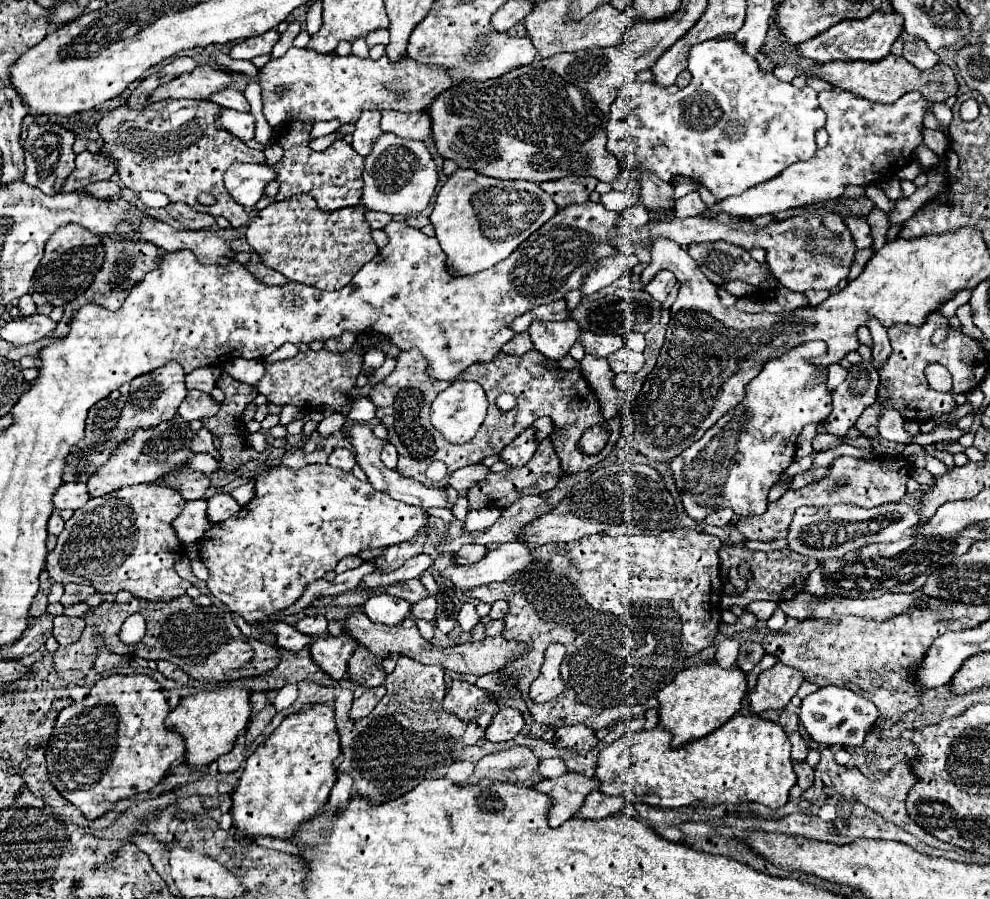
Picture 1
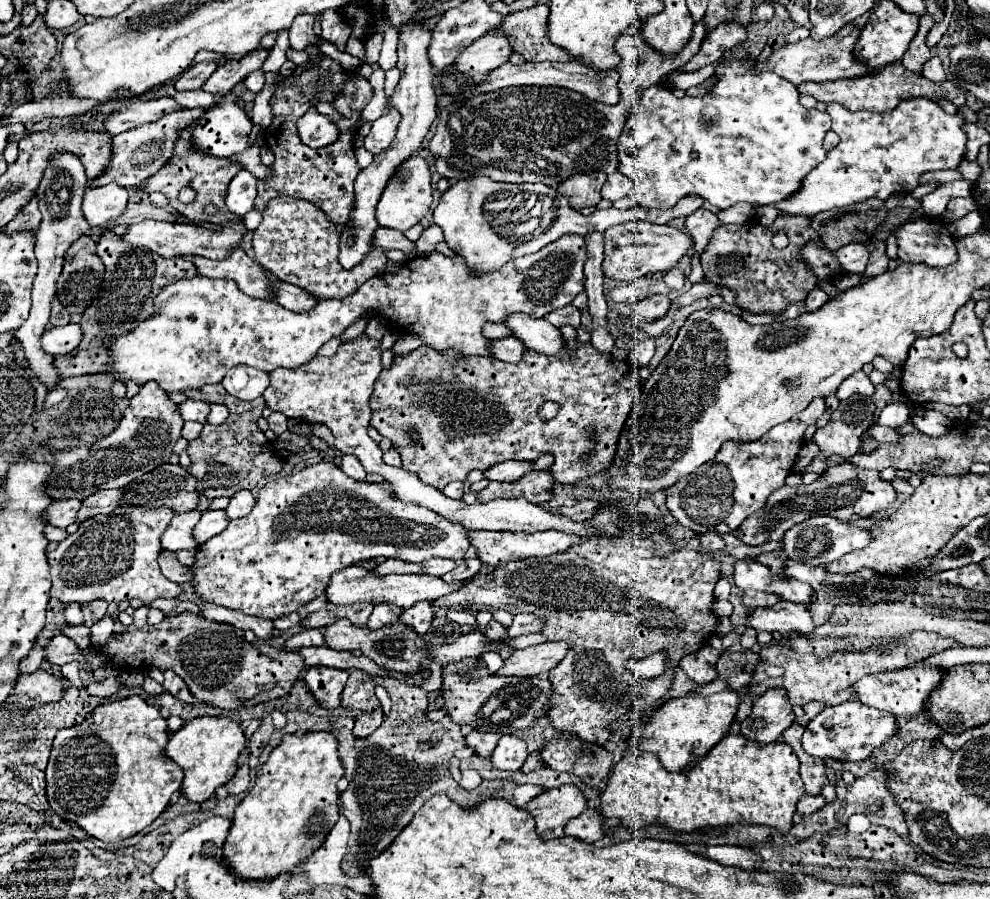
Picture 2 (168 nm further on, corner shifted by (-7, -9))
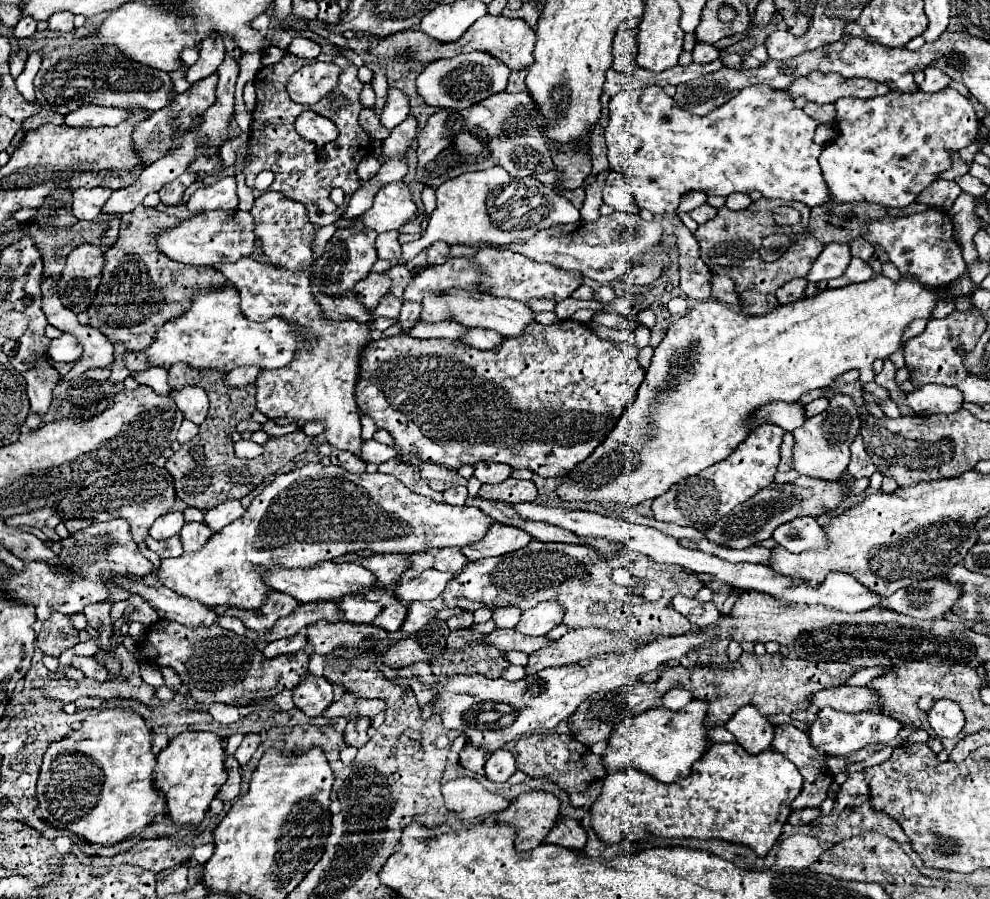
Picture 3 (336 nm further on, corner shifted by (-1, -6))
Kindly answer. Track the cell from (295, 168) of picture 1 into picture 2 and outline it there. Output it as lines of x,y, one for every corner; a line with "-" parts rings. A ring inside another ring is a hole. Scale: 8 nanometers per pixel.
310,43
304,51
308,53
308,61
304,63
304,71
292,83
276,89
270,99
274,119
272,119
272,125
264,129
264,143
274,153
274,163
270,165
272,167
270,181
268,183
258,181
255,209
262,212
272,197
290,195
296,199
306,199
306,201
314,203
316,207
320,207
326,213
328,221
332,221
334,225
344,225
350,217
352,207
354,207
354,179
360,173
360,165
358,165
358,161
354,157
354,149
352,149
352,141
354,141
356,125
358,125
360,117
340,117
340,113
336,113
332,109
332,95
330,93
336,87
340,87
340,81
344,81
344,77
350,77
350,73
346,69
342,69
342,65
338,61
326,57
320,51
318,43
-
318,57
322,57
320,63
316,63
-
322,71
326,71
328,77
332,77
332,79
330,79
328,89
322,89
316,95
316,107
320,113
324,113
336,121
342,135
334,145
328,145
324,149
312,149
300,141
296,121
300,119
300,113
304,113
310,107
310,101
308,101
312,97
310,93
316,91
316,89
312,89
312,75
318,75

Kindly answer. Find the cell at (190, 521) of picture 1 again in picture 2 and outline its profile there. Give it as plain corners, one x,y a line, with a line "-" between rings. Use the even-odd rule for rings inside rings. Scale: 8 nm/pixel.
188,511
182,515
176,515
174,521
168,525
168,529
162,533
160,543
166,551
178,551
178,549
196,549
192,529
200,521
200,511

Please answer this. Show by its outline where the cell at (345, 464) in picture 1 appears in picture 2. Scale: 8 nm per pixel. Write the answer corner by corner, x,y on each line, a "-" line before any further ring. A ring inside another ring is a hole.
344,455
340,469
342,469
346,475
354,477
354,479
366,479
366,471
364,471
362,463
360,463
354,455

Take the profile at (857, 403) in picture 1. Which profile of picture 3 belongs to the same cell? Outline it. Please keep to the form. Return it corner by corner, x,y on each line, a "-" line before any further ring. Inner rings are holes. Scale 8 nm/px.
836,394
830,398
828,408
822,414
808,418
792,434
796,438
794,446
794,470
804,476
816,476
824,480
838,480
850,462
850,444
854,442
860,428
860,418
856,404
846,394

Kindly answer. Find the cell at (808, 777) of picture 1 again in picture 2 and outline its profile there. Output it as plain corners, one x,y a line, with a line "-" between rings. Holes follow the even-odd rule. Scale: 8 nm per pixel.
804,795
804,799
798,803
798,813
800,815
810,815
810,813
816,813
818,809
822,809
826,805
824,797
818,795
818,797
812,797
812,795

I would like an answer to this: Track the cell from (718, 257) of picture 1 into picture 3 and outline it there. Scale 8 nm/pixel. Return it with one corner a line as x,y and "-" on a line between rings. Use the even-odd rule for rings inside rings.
760,198
760,200
752,202
746,210
740,210
740,212
720,208
716,218
698,226
698,230
694,232
694,236
700,244
700,256
702,256
704,264
710,268
710,272
718,274
718,276
728,276
734,280
736,294
740,300
740,310
744,314
748,314
748,316
770,314
780,304
776,298
776,290
794,278
806,278
806,274
810,272
814,260
820,256
824,246
812,234
806,232
808,216
810,216
810,208
802,206
800,202
782,202
782,200
774,202
768,198
-
776,206
796,208
802,214
800,224
794,228
792,226
776,226
772,222
772,210
-
770,234
788,234
792,240
790,248
776,262
764,262
760,258
762,240

